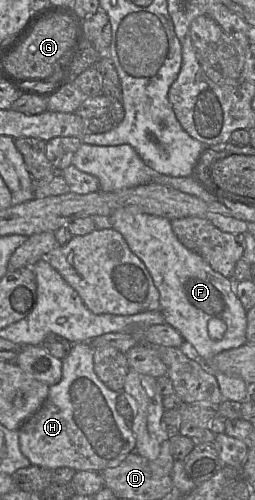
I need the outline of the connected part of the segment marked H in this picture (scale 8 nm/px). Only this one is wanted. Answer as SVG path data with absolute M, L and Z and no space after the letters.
M88 342L72 345L69 355L62 360L62 379L51 385L42 406L19 428L19 447L31 464L56 469L69 467L75 471L96 471L118 466L135 451L136 439L116 407L118 393L109 389L94 371L94 348Z

